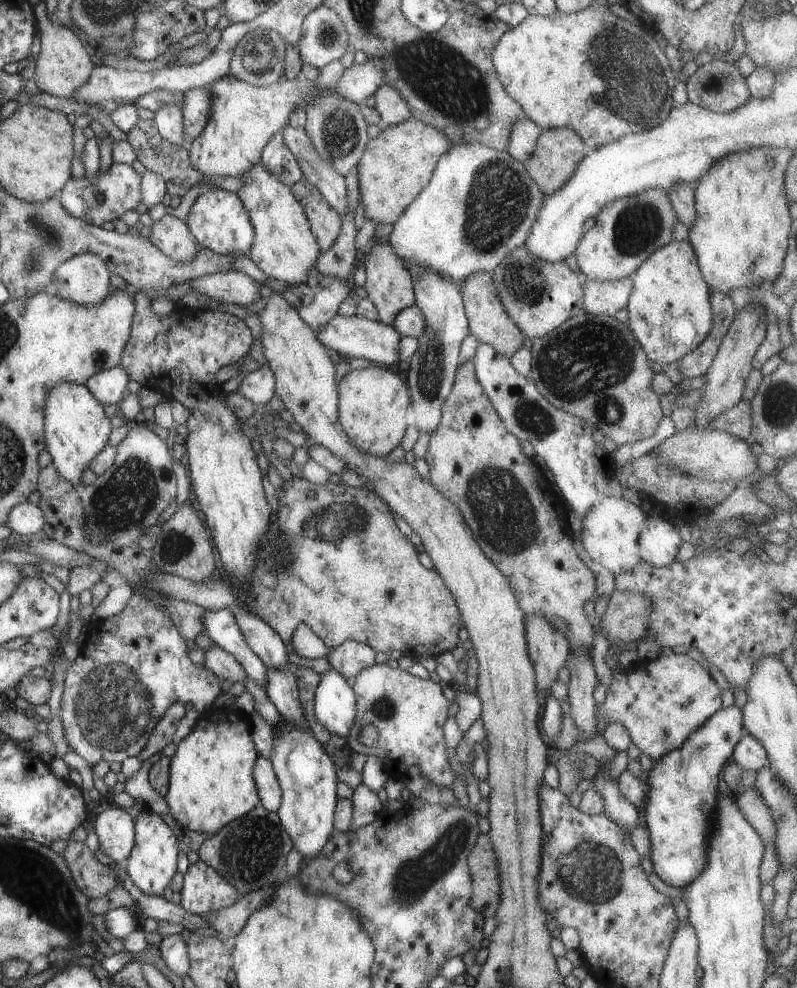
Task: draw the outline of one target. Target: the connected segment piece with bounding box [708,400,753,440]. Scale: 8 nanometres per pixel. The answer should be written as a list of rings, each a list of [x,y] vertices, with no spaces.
[[[743,400],[740,406],[722,412],[718,418],[710,422],[708,429],[722,430],[742,440],[749,440],[752,426],[752,405],[749,400]]]

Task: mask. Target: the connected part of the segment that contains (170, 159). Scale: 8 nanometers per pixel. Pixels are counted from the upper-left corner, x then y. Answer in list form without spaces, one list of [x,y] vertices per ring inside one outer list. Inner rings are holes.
[[[139,119],[136,126],[126,135],[130,146],[135,150],[137,159],[144,164],[147,170],[160,174],[166,180],[169,184],[168,191],[172,196],[182,197],[186,190],[194,188],[200,182],[201,172],[192,166],[188,155],[188,147],[186,145],[174,146],[172,142],[162,138],[154,119]]]

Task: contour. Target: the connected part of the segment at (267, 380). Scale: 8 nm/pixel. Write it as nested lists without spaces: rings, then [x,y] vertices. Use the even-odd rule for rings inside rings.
[[[268,365],[259,366],[257,370],[249,372],[238,386],[238,394],[254,402],[256,406],[274,404],[276,401],[276,376]]]

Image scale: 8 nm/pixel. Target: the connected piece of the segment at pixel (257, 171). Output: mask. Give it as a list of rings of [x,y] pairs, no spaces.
[[[262,162],[252,164],[252,168],[242,178],[246,180],[246,184],[238,190],[237,195],[244,203],[254,225],[254,244],[248,257],[268,278],[280,280],[288,287],[302,284],[321,252],[303,205],[292,194],[291,186],[272,176],[262,166]]]

